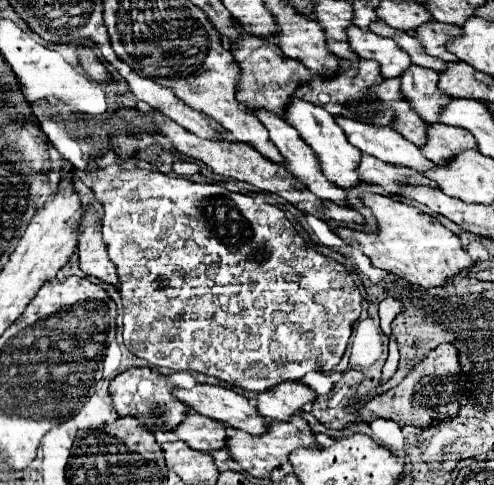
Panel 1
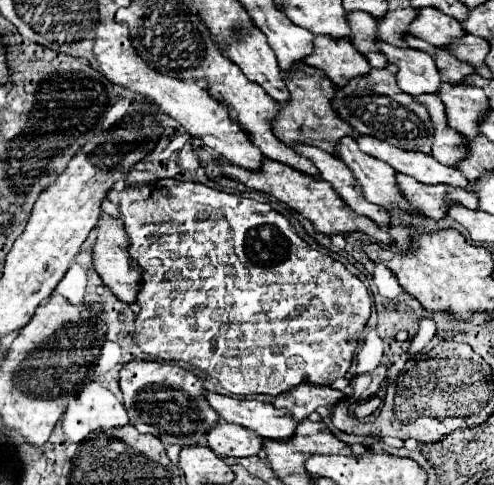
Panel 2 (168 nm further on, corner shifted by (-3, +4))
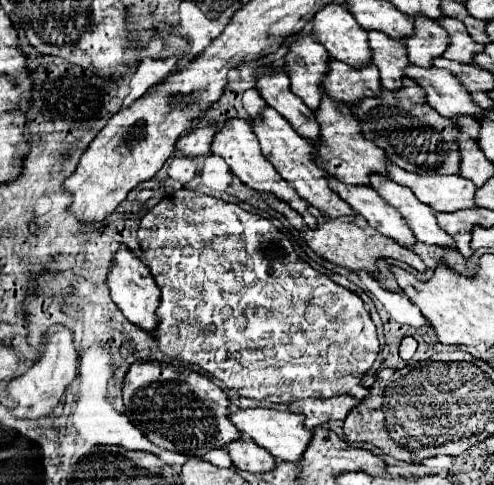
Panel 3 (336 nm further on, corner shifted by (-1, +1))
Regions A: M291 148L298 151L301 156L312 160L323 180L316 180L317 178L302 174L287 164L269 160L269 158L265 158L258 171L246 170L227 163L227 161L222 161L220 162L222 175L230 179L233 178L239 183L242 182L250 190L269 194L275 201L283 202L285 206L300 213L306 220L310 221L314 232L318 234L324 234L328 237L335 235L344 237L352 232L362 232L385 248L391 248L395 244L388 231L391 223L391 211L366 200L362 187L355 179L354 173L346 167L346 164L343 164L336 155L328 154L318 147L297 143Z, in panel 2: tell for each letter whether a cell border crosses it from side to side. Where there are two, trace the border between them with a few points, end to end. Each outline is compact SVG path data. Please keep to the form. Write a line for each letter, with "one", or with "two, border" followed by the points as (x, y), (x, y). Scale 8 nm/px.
A: two, border (323, 180), (333, 188), (352, 210), (366, 215), (378, 226), (387, 228)

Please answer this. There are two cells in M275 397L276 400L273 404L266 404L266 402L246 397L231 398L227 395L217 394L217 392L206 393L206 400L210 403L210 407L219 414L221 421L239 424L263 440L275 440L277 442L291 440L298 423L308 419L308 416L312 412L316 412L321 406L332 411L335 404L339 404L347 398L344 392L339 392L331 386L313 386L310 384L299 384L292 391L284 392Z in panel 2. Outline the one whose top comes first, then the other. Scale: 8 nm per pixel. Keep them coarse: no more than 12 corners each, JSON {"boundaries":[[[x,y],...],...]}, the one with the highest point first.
{"boundaries":[[[299,384],[273,406],[300,423],[347,396],[331,386]],[[207,392],[221,421],[263,440],[291,440],[287,410],[256,399]]]}

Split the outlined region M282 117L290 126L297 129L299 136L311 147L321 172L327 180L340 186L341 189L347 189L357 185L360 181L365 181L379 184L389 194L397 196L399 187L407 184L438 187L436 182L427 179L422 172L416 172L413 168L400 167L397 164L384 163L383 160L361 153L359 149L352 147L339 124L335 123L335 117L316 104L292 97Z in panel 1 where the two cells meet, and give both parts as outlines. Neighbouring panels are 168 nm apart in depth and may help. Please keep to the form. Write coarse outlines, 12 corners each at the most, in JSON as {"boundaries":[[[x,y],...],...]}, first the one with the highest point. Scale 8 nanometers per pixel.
{"boundaries":[[[292,97],[282,117],[327,180],[360,183],[361,151],[332,114]],[[361,153],[356,173],[393,196],[407,184],[438,187],[422,172]]]}

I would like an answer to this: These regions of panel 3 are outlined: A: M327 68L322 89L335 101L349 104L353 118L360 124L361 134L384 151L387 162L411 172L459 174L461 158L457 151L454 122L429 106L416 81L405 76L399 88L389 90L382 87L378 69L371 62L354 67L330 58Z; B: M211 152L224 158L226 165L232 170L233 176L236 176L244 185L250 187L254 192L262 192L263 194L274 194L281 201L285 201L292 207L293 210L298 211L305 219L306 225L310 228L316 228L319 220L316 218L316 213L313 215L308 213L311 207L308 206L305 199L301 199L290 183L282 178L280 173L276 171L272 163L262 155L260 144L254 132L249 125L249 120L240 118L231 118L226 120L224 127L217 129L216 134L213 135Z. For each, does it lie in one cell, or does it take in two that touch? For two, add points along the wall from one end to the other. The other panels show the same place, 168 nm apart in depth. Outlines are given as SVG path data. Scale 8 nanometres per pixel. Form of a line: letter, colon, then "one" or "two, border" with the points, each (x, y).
A: two, border (382, 87), (377, 95), (366, 96), (349, 104)
B: one

